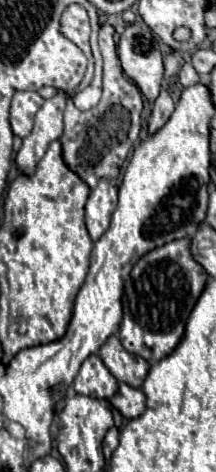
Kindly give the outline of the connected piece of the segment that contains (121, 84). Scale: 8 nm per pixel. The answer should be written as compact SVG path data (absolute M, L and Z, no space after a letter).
M104 23L100 27L98 45L104 59L104 77L102 77L102 97L96 107L90 111L74 111L74 115L64 113L64 135L62 135L62 159L90 189L100 179L116 179L126 155L138 141L140 135L140 111L142 95L140 89L124 75L120 59L116 55L114 27Z

